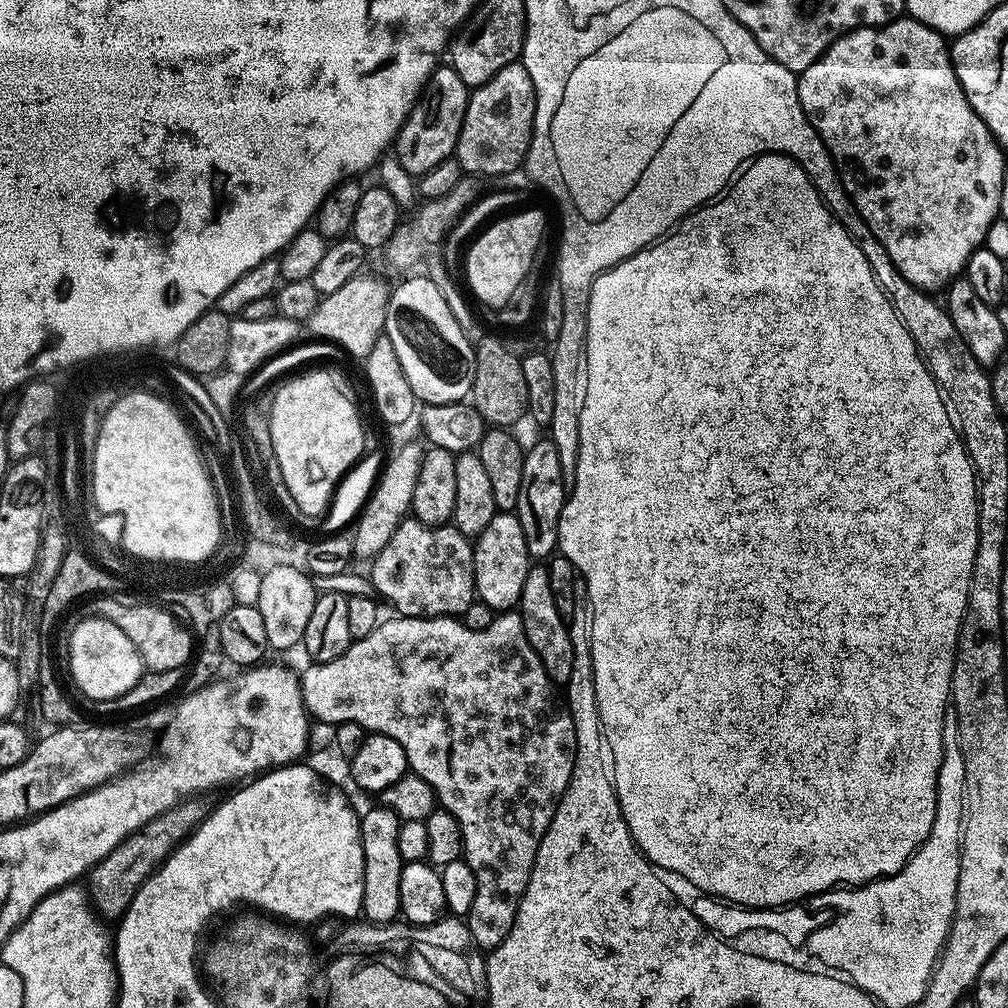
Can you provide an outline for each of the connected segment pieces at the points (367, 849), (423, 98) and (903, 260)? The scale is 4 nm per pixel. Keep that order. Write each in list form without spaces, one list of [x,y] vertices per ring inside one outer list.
[[[375,806],[368,813],[363,813],[360,816],[360,837],[362,838],[362,858],[364,859],[364,881],[362,882],[362,916],[367,923],[370,924],[390,924],[393,923],[400,916],[400,903],[402,902],[402,870],[404,869],[405,861],[400,854],[398,854],[398,830],[401,826],[400,817],[394,814],[394,810],[383,806]]]
[[[450,66],[437,67],[433,72],[394,141],[394,155],[413,178],[425,176],[438,162],[453,159],[469,95],[470,89]]]
[[[897,18],[888,24],[881,24],[878,28],[855,28],[853,32],[839,36],[824,51],[822,58],[814,62],[814,66],[799,73],[796,85],[806,118],[810,118],[814,130],[818,130],[824,145],[830,150],[844,189],[850,194],[866,226],[870,226],[874,238],[878,238],[886,254],[890,254],[890,262],[894,262],[898,272],[908,282],[926,293],[936,294],[939,293],[939,288],[940,291],[947,289],[948,285],[967,269],[970,258],[984,243],[986,230],[990,230],[990,226],[1000,216],[1002,186],[1006,183],[1006,176],[1004,176],[1006,152],[990,134],[986,122],[982,122],[982,118],[978,118],[978,114],[970,106],[958,82],[958,74],[952,65],[952,54],[945,37],[930,26],[911,18]]]

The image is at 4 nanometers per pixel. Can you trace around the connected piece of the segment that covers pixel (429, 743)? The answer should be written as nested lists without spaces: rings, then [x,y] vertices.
[[[509,610],[499,613],[494,618],[494,622],[486,626],[486,630],[470,630],[470,626],[466,626],[463,619],[455,616],[396,614],[393,617],[393,620],[381,619],[380,625],[369,636],[361,640],[353,640],[352,645],[338,658],[321,664],[309,663],[307,665],[309,668],[299,673],[304,705],[307,706],[309,717],[313,721],[321,720],[329,726],[357,723],[364,728],[365,733],[389,736],[402,746],[408,759],[411,775],[422,778],[432,787],[437,805],[452,814],[462,830],[462,846],[464,847],[462,858],[470,866],[470,870],[474,870],[476,879],[474,906],[470,906],[466,923],[476,947],[481,950],[491,950],[503,942],[506,934],[510,934],[510,926],[514,926],[520,899],[524,896],[526,886],[530,882],[530,874],[534,870],[534,858],[538,854],[538,846],[554,818],[558,802],[572,777],[576,757],[574,718],[570,714],[567,699],[562,695],[561,689],[546,672],[546,666],[542,666],[542,658],[538,658],[534,646],[530,646],[530,638],[526,638],[526,630],[522,626],[519,611]]]

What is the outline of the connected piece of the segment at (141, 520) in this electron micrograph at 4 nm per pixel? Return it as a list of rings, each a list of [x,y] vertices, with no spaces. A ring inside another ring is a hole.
[[[135,390],[122,396],[120,400],[114,402],[108,412],[103,416],[103,420],[97,430],[96,445],[93,448],[92,456],[92,500],[101,513],[118,514],[123,520],[123,547],[131,551],[140,552],[144,556],[152,558],[179,558],[186,565],[196,566],[203,560],[208,560],[216,552],[216,547],[220,544],[220,532],[222,533],[220,504],[217,494],[212,486],[212,479],[209,476],[205,461],[202,459],[202,452],[196,449],[196,444],[192,441],[192,436],[188,433],[186,425],[180,421],[180,416],[164,400],[159,400],[148,390]]]

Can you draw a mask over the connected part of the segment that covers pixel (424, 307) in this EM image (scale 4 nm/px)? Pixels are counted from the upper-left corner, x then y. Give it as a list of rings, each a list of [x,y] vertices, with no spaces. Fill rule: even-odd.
[[[419,274],[419,276],[412,276],[412,277],[411,276],[412,275],[409,275],[407,278],[404,278],[404,279],[409,278],[409,280],[402,281],[401,284],[397,286],[397,288],[393,287],[391,289],[390,295],[388,297],[388,309],[386,310],[386,322],[384,323],[384,335],[388,336],[390,338],[391,344],[394,345],[394,354],[398,354],[398,363],[400,363],[402,366],[402,374],[406,374],[406,382],[410,382],[410,390],[414,390],[414,394],[416,395],[417,401],[419,401],[419,403],[421,405],[426,405],[426,404],[458,404],[458,403],[461,403],[461,401],[463,401],[465,399],[465,397],[467,397],[469,395],[469,393],[471,393],[471,391],[472,391],[472,383],[474,382],[474,370],[476,369],[476,350],[475,350],[475,347],[473,346],[472,343],[470,343],[469,341],[466,340],[465,334],[462,334],[462,329],[460,326],[458,326],[457,319],[454,318],[454,316],[450,312],[450,308],[446,304],[446,298],[444,298],[442,296],[442,293],[441,293],[441,291],[438,290],[437,286],[434,286],[434,282],[428,280],[426,275],[424,275],[424,274]]]

